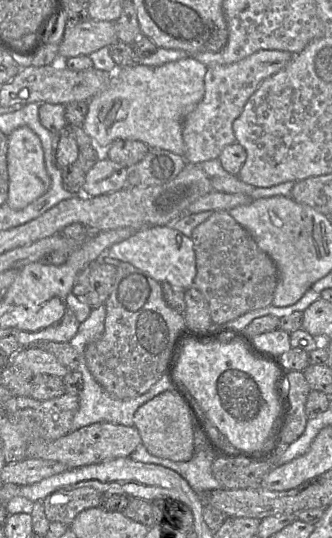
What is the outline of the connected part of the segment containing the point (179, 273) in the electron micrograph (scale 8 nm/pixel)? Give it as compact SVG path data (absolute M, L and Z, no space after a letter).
M171 225L152 226L145 229L141 229L128 239L112 245L105 252L103 252L100 257L103 256L108 256L109 258L114 260L129 263L135 268L148 274L158 283L168 283L183 291L193 286L194 279L196 276L196 259L192 240L191 238L186 237L179 231L172 228Z

